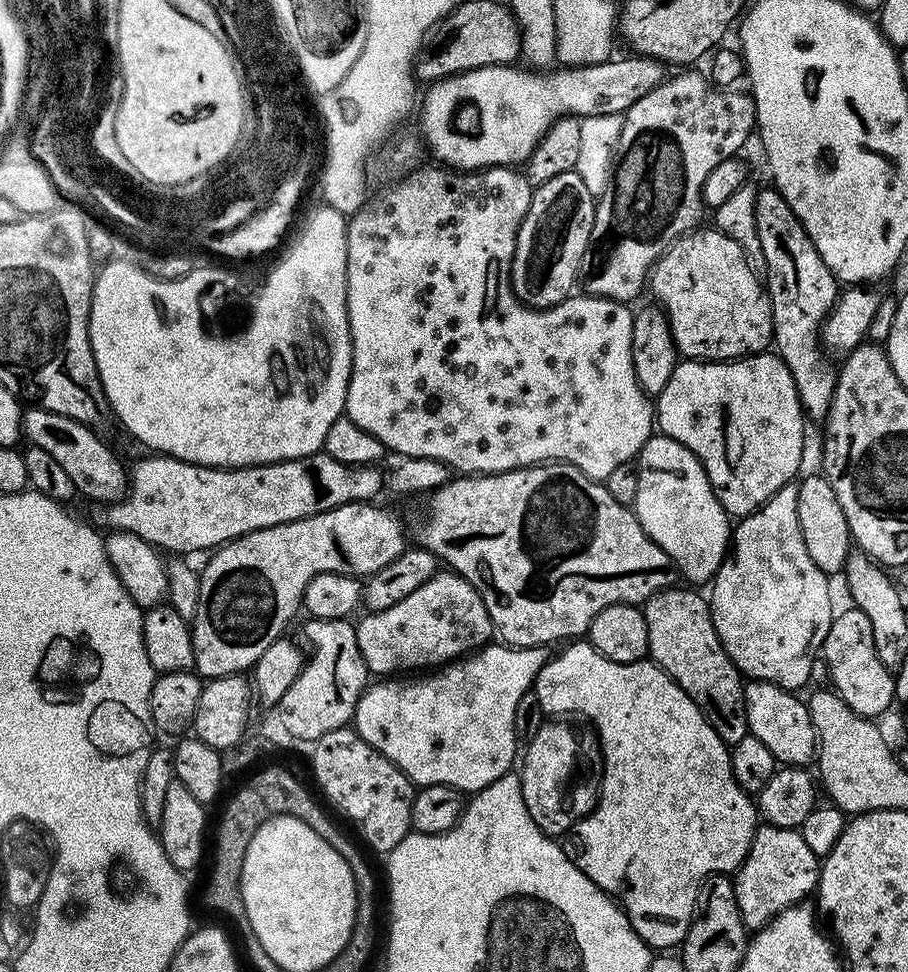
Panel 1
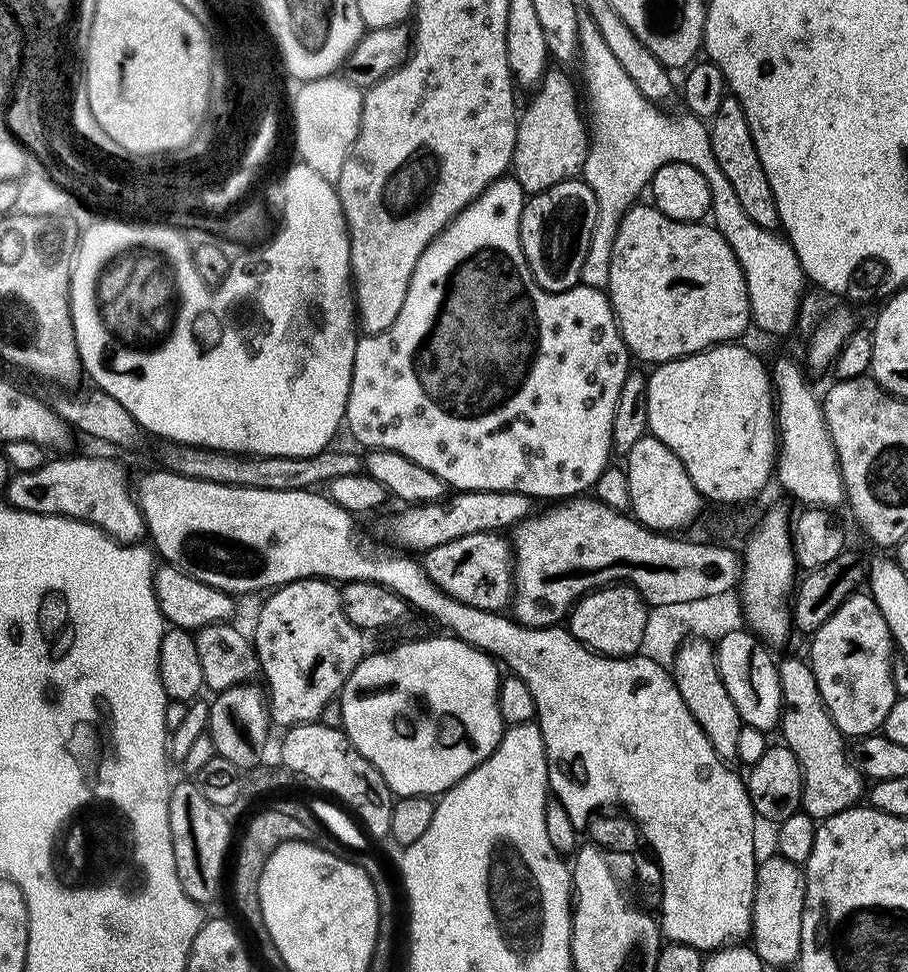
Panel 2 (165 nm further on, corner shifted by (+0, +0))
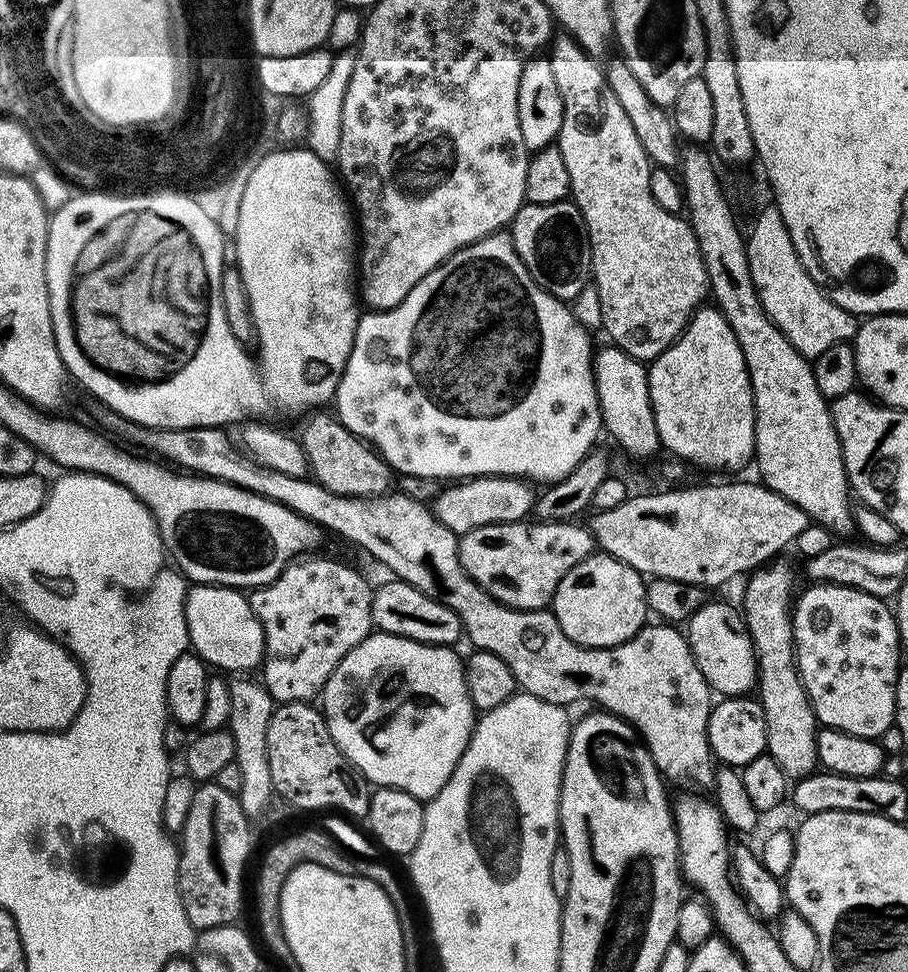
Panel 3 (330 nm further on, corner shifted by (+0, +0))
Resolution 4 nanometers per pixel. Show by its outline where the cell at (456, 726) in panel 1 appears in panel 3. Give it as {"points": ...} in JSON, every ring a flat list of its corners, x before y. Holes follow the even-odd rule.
{"points":[[376,630,362,642,358,642,358,646,354,646,354,650,350,650,350,654,346,654,346,658,342,658,342,662,338,662,334,674,330,674,322,693,324,721,328,724,330,738,334,738,338,750,342,750,344,757,364,775,364,779,368,781,369,785,397,788,405,791,406,794,416,796,423,802,427,802,438,794,438,790,442,790,442,786,446,786,450,774,454,774,454,766,458,766,458,762,472,737,472,730,476,727,478,713,475,706,472,705,472,699,466,686,464,660,461,657,456,657,452,651,453,649,448,646,423,644,417,640]]}

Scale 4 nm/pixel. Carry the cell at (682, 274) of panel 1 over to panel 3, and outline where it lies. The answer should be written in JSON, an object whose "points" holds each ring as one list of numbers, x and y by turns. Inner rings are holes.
{"points":[[563,39,551,41,546,58,550,62,550,70,554,70,554,82,558,82,558,94,562,94,564,103,558,147,562,162,566,162,566,174,570,174,570,199,578,206,588,231,592,255,590,280,596,285,598,299,602,302,602,332,626,354,641,362,651,362,676,341,696,309,709,299,706,266,687,219,683,215,662,210,662,206,654,202,654,194,650,194,654,165,648,159,642,143,638,142,621,103,610,90,605,69,601,65,599,68,596,65,599,63,575,40]]}

